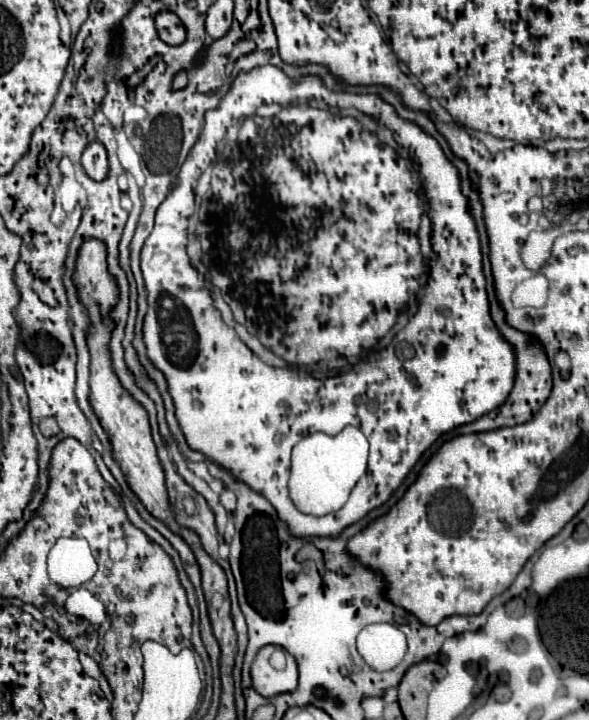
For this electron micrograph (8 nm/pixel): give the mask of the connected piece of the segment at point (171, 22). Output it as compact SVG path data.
M160 11L156 15L156 29L160 39L168 45L180 45L186 39L186 29L172 11Z

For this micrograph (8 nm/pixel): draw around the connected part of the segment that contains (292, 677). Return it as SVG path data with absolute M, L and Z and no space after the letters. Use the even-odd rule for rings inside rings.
M266 645L258 651L258 655L256 655L256 659L254 659L254 663L252 663L252 687L260 693L260 695L264 695L264 697L274 697L274 695L280 695L280 693L288 693L288 691L294 691L296 689L296 685L298 685L298 669L296 669L296 661L294 661L294 657L290 655L283 647L282 648L286 652L286 664L283 669L276 669L272 665L270 665L270 655L272 655L276 648L279 646L275 645Z

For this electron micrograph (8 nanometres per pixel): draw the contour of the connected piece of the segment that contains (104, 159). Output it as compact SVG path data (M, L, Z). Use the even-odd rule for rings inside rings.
M90 143L84 149L82 167L94 181L104 181L108 177L108 155L102 143Z

